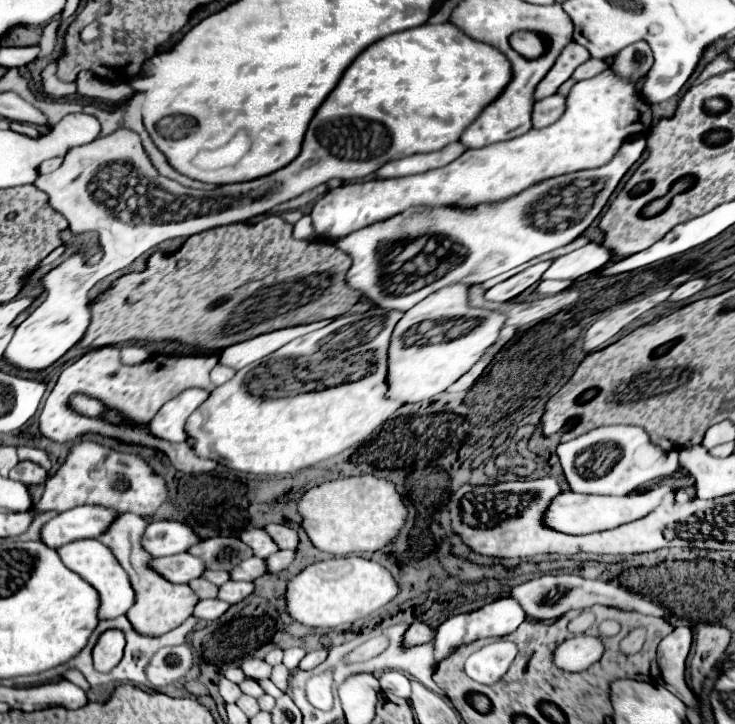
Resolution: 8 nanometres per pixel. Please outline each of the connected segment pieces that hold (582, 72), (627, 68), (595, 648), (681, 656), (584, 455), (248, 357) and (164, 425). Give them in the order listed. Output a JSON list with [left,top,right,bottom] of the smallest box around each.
[[572,58,608,82],[612,40,652,80],[556,636,602,670],[658,626,698,708],[558,426,680,496],[232,320,328,370],[150,388,210,442]]

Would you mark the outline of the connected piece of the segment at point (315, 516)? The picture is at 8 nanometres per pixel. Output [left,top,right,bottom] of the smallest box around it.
[298,474,406,556]

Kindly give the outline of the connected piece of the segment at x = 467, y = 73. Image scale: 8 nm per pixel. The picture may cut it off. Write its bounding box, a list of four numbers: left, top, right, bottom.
[4,22,510,370]

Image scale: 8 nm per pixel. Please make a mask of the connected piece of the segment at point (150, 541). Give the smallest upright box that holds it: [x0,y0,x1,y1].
[144,520,202,556]

